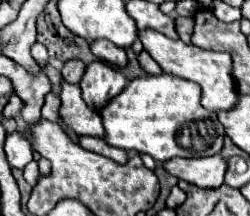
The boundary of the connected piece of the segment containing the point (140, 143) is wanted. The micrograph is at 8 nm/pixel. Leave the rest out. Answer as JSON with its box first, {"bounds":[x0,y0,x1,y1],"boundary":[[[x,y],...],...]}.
{"bounds":[100,73,224,161],"boundary":[[[168,73],[144,75],[132,79],[124,91],[100,111],[106,129],[106,143],[120,149],[148,153],[156,161],[172,157],[208,157],[224,147],[224,127],[216,115],[200,103],[200,87],[192,81],[172,77]]]}

